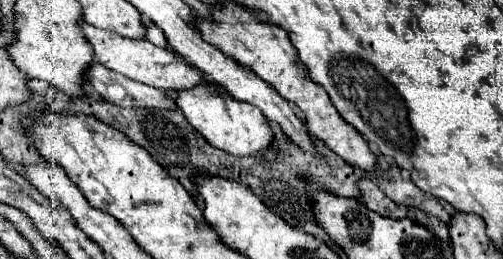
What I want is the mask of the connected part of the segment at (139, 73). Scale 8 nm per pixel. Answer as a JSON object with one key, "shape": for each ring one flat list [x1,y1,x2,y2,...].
{"shape":[[79,20,79,28,83,30,85,40,93,48,95,62,107,66,109,70,121,72,131,80,143,82,143,84,153,86,153,88,161,88,165,92,175,92,175,90,183,90,183,88,195,88,195,84,205,82,203,74,197,68,193,68,191,64,187,64,185,60,175,56,171,50,163,50,159,46,153,46,147,40,131,40,131,38,123,38,123,36,119,36,115,32,99,30,99,28,83,22,83,20]]}

